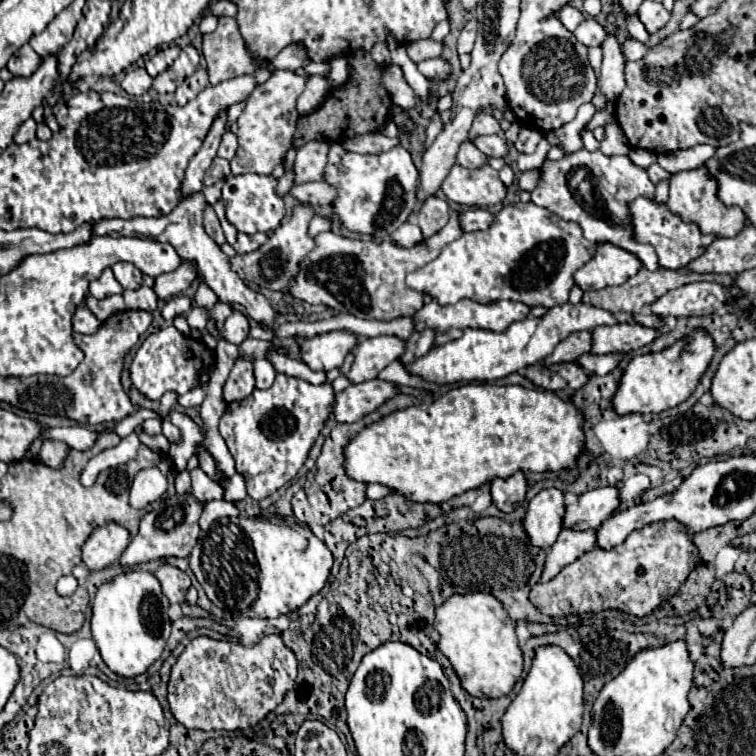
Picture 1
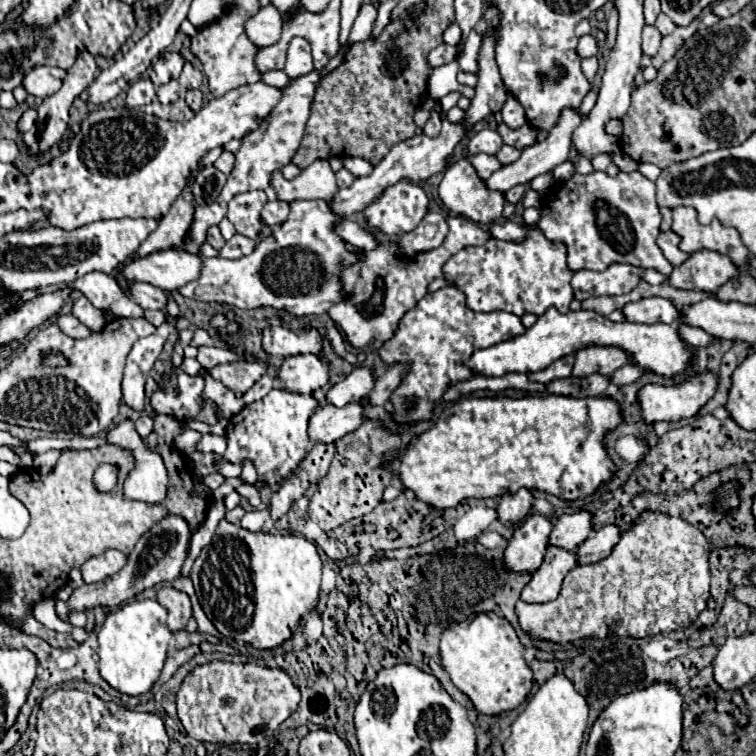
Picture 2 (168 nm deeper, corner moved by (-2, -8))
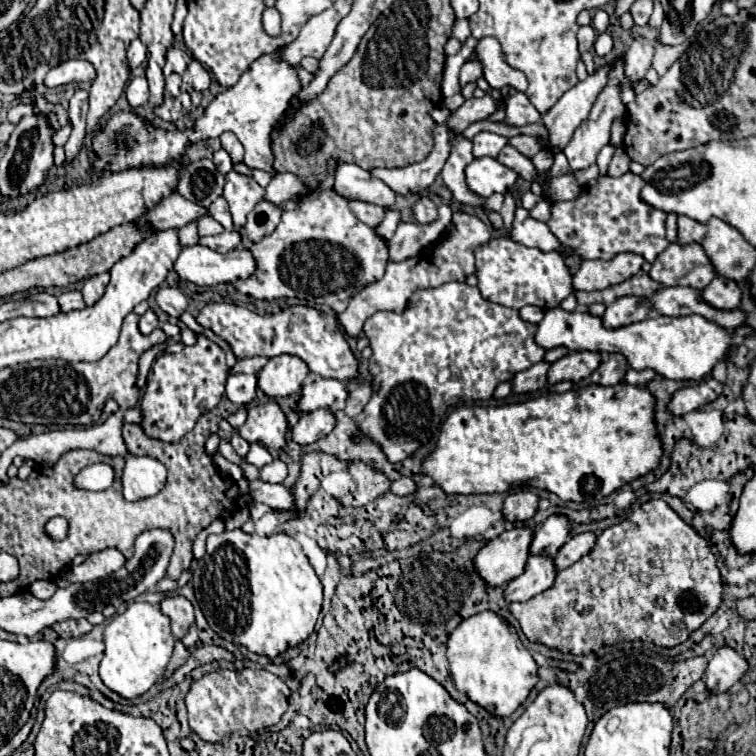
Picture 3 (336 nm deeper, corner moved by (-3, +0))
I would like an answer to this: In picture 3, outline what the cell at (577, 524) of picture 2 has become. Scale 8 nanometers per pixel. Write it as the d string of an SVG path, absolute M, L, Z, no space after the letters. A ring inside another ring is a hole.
M549 516L541 526L533 532L533 542L529 546L529 554L549 554L551 558L559 552L569 536L569 520L567 516Z

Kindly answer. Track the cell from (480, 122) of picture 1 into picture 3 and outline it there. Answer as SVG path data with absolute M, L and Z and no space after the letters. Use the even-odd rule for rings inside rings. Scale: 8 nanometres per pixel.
M479 132L475 138L473 138L473 156L475 158L483 158L483 156L489 156L489 158L497 158L499 152L503 150L503 146L507 144L509 140L499 136L499 134L491 134L491 132Z

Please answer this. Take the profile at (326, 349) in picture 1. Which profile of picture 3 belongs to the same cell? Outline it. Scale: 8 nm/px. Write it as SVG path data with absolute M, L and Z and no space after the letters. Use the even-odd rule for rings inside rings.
M281 354L267 362L267 366L257 374L257 388L267 398L285 398L301 390L307 376L307 366L297 356Z

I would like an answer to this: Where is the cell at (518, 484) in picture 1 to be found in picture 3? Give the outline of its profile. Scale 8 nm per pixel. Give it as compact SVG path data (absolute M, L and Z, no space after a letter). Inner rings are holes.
M519 490L519 492L513 492L505 498L505 504L503 504L503 516L505 520L509 522L525 522L525 520L531 520L533 514L537 512L537 506L539 506L539 498L535 492L531 490Z

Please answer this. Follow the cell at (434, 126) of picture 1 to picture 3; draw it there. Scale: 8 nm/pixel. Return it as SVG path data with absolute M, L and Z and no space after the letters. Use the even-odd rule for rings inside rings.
M467 60L461 68L461 86L465 86L467 82L475 82L477 78L481 78L481 62L473 62L473 60Z

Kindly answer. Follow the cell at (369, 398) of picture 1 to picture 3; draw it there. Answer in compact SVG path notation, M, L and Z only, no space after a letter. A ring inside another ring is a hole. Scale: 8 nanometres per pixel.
M315 410L299 418L299 422L291 428L291 440L305 446L313 444L319 438L327 436L335 426L335 416L329 410Z

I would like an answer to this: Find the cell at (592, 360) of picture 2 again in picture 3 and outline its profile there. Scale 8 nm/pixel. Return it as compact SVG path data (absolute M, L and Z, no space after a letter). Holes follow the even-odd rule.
M599 352L567 354L567 356L563 356L561 360L557 360L549 366L549 384L557 384L557 382L563 382L563 380L579 382L579 380L587 378L597 368L599 362L601 362Z

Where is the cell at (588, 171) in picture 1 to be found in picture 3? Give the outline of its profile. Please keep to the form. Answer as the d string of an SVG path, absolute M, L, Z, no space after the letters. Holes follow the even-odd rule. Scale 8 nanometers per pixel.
M631 172L619 178L601 176L599 182L593 188L585 188L577 200L555 202L547 226L567 250L577 252L583 260L609 260L621 252L633 252L641 254L647 262L655 262L655 258L669 246L669 240L665 238L667 214L651 208L639 198L643 186L643 178Z

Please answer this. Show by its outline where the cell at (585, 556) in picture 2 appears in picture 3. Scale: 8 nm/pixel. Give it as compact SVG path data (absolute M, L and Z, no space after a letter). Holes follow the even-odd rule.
M585 532L585 534L577 534L571 536L565 546L557 552L557 556L553 558L553 564L557 566L557 570L563 570L567 566L571 566L573 562L577 562L581 556L589 554L591 548L595 544L595 534L593 532Z

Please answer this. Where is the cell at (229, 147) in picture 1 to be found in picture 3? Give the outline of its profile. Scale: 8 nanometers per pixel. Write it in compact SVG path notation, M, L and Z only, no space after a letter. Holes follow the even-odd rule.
M221 148L219 152L215 152L213 162L215 162L215 166L217 166L217 170L219 170L221 174L227 174L227 172L233 168L233 162L231 162L229 154L227 154L223 148Z

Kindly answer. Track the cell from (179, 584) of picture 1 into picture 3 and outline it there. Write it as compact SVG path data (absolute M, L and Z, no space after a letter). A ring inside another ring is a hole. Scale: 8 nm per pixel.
M167 596L161 602L161 612L171 620L171 632L177 640L181 640L187 634L189 626L195 622L193 606L183 596Z

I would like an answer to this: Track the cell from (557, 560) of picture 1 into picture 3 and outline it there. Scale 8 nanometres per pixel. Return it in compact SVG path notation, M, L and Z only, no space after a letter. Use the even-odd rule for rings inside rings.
M531 556L525 572L505 584L505 600L511 602L525 602L539 592L547 590L557 576L553 560L549 556Z

